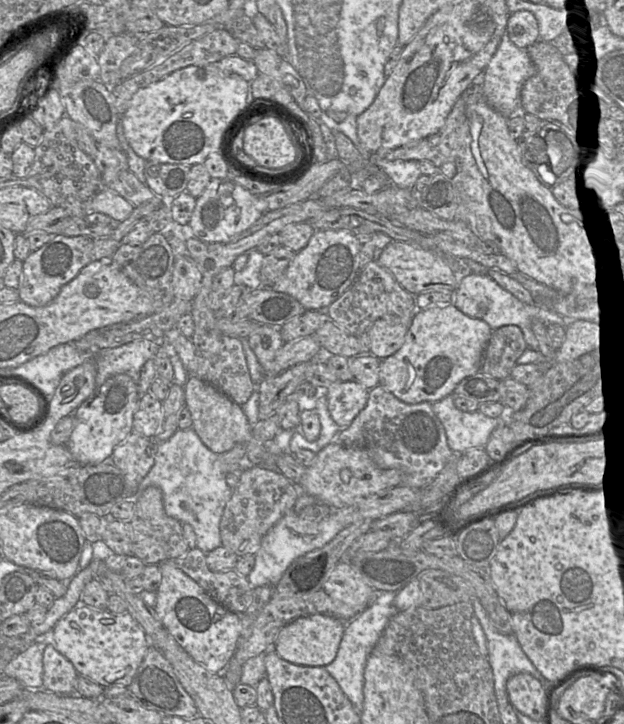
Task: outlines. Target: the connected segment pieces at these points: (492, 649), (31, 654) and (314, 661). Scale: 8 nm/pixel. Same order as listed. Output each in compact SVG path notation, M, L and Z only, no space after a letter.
M475 599L472 604L474 616L479 620L487 639L487 660L493 673L494 691L498 707L504 708L509 704L506 683L512 675L517 673L529 673L545 687L548 686L554 691L559 683L550 682L541 675L523 651L516 637L499 633L491 624L479 600Z
M46 637L38 638L6 665L3 675L16 679L24 688L42 688L43 651L49 643Z
M331 615L300 617L279 632L274 643L275 652L282 659L301 666L325 667L336 657L345 623Z

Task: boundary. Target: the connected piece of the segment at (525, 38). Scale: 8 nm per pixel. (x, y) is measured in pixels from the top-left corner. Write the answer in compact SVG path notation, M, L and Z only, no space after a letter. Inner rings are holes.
M528 11L513 12L509 15L505 34L516 47L527 49L539 41L538 22Z

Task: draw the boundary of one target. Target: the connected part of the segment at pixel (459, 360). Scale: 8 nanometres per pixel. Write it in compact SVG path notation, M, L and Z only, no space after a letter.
M453 304L417 310L402 347L381 360L379 385L407 404L435 403L453 394L464 378L480 371L492 332L486 322L465 315Z

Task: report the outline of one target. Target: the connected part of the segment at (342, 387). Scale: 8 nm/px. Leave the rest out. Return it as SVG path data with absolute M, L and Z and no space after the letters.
M336 381L326 392L329 413L334 422L345 429L366 406L369 390L356 381Z

